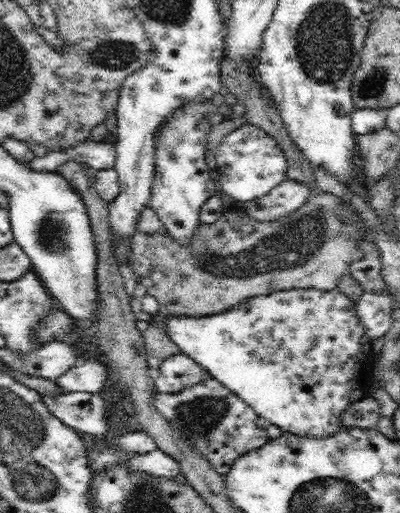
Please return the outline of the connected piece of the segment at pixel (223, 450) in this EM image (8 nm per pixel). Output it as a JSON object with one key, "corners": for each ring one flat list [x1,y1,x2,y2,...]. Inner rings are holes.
{"corners":[[214,377,204,378,199,384,175,394,157,393,154,408,168,420,180,438,187,440,190,447,206,457,216,473,223,476,232,470,232,464,240,456,260,450,269,441,267,430,256,426,253,408]]}

